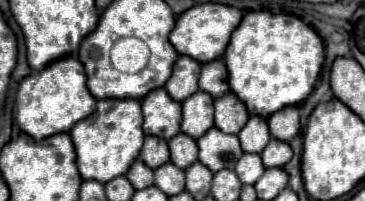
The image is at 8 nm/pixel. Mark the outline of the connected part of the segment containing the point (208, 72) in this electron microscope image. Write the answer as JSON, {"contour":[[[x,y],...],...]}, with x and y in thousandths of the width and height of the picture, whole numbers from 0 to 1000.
{"contour":[[[584,299],[551,328],[551,388],[545,388],[545,448],[578,468],[584,488],[600,488],[611,468],[627,458],[627,418],[622,418],[622,348],[616,348],[616,308]]]}

